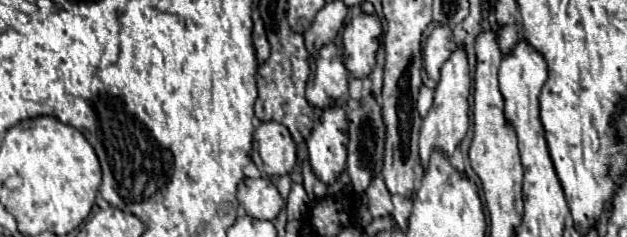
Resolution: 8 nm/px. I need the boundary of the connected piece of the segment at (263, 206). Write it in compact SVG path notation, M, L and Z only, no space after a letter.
M244 179L238 185L238 201L254 219L276 219L284 205L270 179Z

